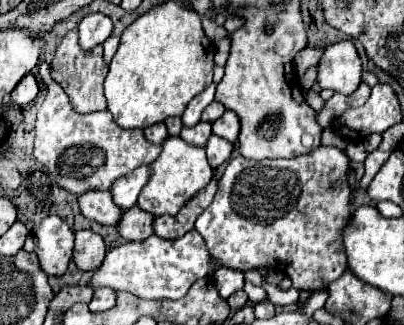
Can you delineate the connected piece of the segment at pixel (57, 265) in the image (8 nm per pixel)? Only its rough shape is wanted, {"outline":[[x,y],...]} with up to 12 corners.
{"outline":[[47,216],[35,230],[41,270],[63,276],[73,250],[71,228]]}

